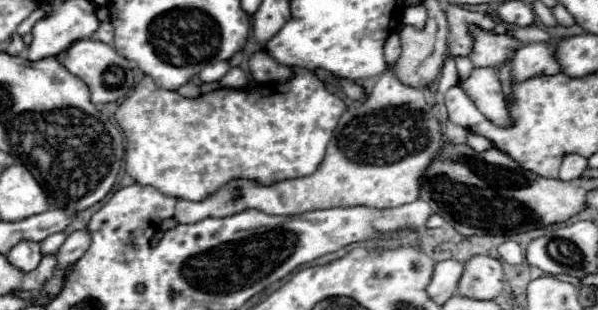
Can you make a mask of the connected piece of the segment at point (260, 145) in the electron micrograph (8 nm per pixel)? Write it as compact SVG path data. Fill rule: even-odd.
M293 67L293 77L281 85L263 83L245 89L219 87L195 99L181 97L175 91L163 91L145 75L135 85L133 93L119 105L115 119L127 137L125 171L137 183L151 185L177 199L203 201L231 179L251 179L259 185L271 185L283 179L315 173L345 109L345 101L331 93L315 73L303 67Z

